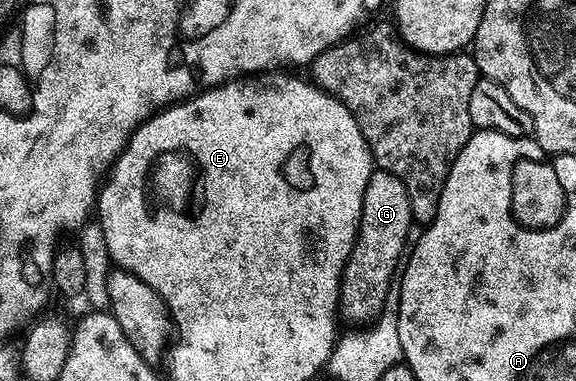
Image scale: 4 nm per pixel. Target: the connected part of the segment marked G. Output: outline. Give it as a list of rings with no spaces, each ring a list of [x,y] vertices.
[[[373,171],[366,182],[366,190],[362,198],[360,229],[356,232],[352,253],[340,279],[338,316],[341,321],[349,320],[352,323],[349,325],[364,326],[375,321],[384,311],[384,303],[388,293],[393,291],[402,257],[410,244],[408,231],[411,228],[414,228],[414,221],[406,186],[402,186],[402,182],[394,178],[394,174]]]

